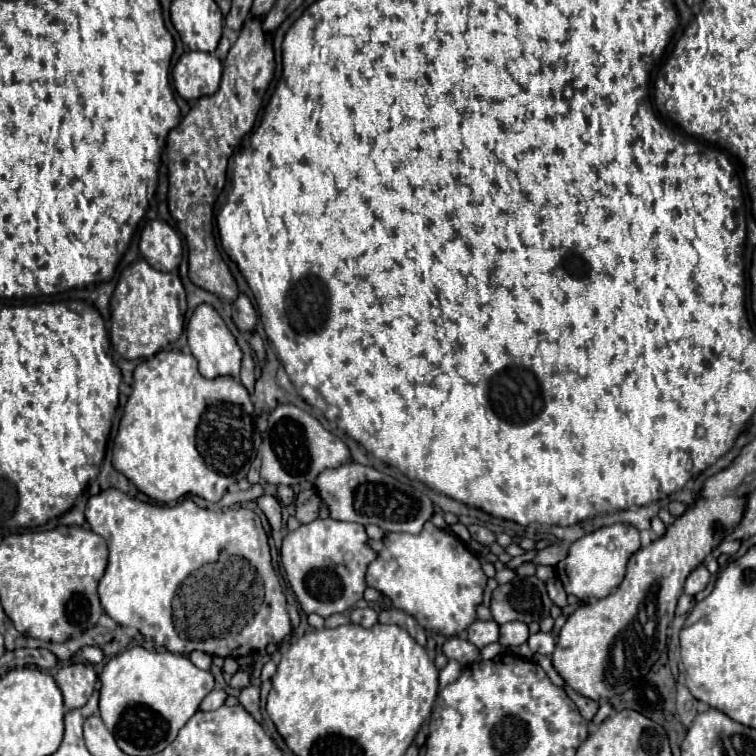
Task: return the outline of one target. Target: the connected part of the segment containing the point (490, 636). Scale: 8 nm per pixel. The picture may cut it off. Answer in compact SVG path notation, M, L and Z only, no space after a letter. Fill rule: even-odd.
M477 619L475 623L471 623L471 627L467 629L469 633L469 641L473 645L477 645L479 649L483 649L489 643L495 643L499 639L499 625L491 619L491 621L481 621Z

